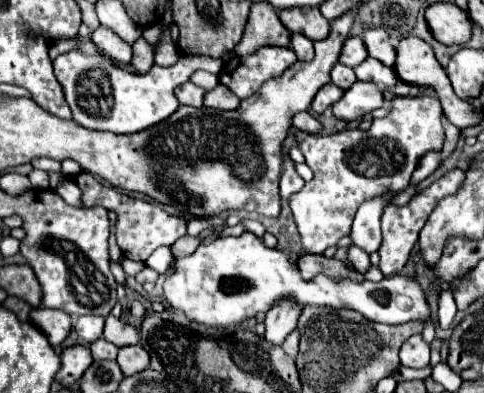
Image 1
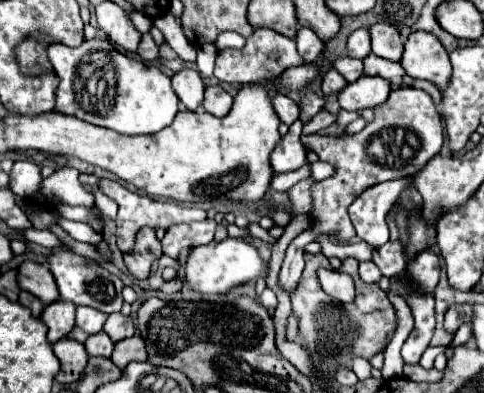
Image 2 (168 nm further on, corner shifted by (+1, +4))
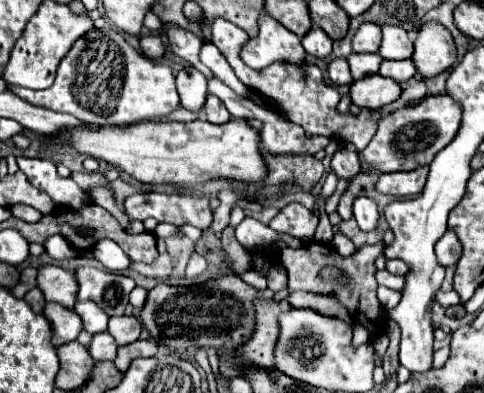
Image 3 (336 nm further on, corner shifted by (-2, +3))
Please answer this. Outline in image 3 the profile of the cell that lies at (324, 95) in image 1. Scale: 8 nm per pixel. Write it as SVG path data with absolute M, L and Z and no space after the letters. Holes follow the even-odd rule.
M334 59L328 65L328 75L330 75L330 81L334 85L350 85L354 81L352 75L350 75L350 69L348 69L346 59Z

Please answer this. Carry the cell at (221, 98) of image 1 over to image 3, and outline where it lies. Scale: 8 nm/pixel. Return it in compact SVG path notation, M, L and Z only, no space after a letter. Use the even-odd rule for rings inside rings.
M208 95L208 97L206 97L204 109L206 109L206 119L208 119L210 123L226 123L226 121L230 119L228 109L226 109L226 107L222 105L222 101L218 101L218 97L214 97L214 95Z

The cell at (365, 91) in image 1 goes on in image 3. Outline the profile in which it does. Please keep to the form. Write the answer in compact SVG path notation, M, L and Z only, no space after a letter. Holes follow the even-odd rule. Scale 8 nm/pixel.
M368 75L360 81L354 81L350 85L350 99L358 107L366 109L378 109L382 105L388 105L400 97L402 89L396 81L386 79L382 75Z

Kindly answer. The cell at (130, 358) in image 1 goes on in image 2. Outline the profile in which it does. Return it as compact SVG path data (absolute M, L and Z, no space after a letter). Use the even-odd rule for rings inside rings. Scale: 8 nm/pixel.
M131 336L131 338L125 338L125 340L117 342L111 360L119 370L125 370L125 366L133 360L145 362L147 360L147 350L145 350L143 338L141 336Z

